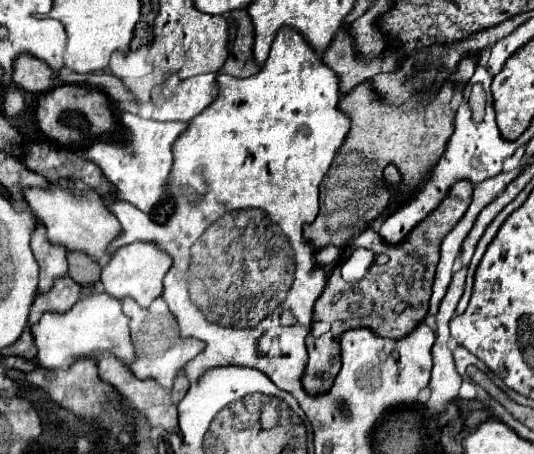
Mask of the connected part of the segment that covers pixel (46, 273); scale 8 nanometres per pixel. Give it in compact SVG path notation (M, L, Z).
M39 224L33 238L31 238L31 248L35 254L35 260L39 262L39 290L37 294L45 294L53 288L55 280L63 278L67 274L67 252L65 248L53 246L47 240L45 228Z

